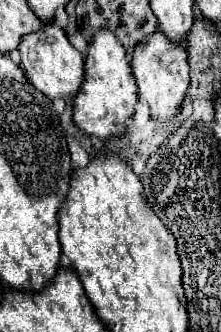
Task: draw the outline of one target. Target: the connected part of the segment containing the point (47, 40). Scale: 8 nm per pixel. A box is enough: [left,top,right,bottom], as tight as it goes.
[19,23,83,101]

